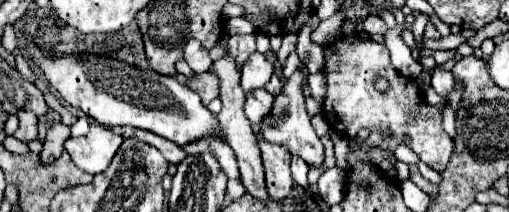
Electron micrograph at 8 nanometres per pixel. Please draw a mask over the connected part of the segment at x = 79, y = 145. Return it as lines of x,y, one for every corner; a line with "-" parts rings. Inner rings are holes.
91,125
87,135
67,139
65,149
79,169
97,175
109,167
121,143
123,137
117,131
103,125

